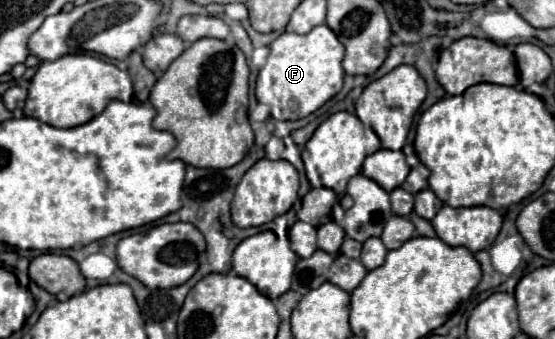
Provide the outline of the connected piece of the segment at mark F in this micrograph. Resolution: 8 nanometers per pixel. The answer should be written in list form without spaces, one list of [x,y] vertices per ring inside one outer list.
[[[318,25],[304,35],[286,31],[270,45],[268,61],[256,79],[256,97],[270,107],[270,115],[278,121],[302,119],[340,93],[344,85],[342,59],[344,45],[328,25]]]

